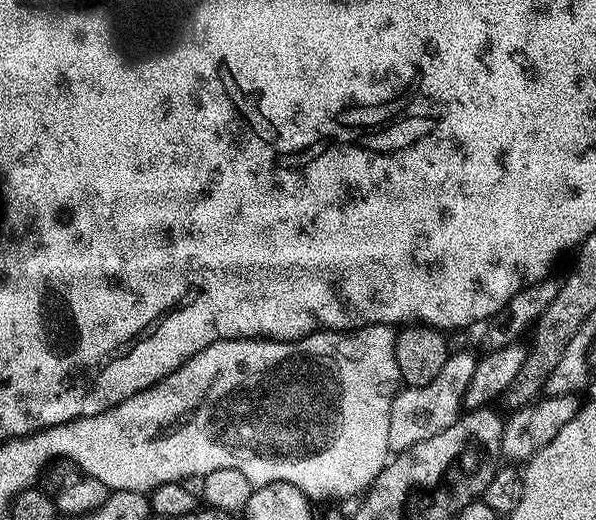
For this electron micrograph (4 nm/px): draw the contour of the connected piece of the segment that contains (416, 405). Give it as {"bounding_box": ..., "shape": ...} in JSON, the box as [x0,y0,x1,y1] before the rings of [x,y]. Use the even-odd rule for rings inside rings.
{"bounding_box":[388,350,477,452],"shape":[[[460,350],[449,353],[448,359],[442,365],[442,370],[434,376],[424,387],[412,387],[401,389],[392,399],[390,408],[390,436],[388,437],[389,451],[399,452],[408,450],[414,444],[422,440],[430,440],[430,436],[438,436],[450,424],[454,424],[461,418],[464,407],[464,397],[470,388],[471,377],[477,361],[477,355],[467,354]]]}

